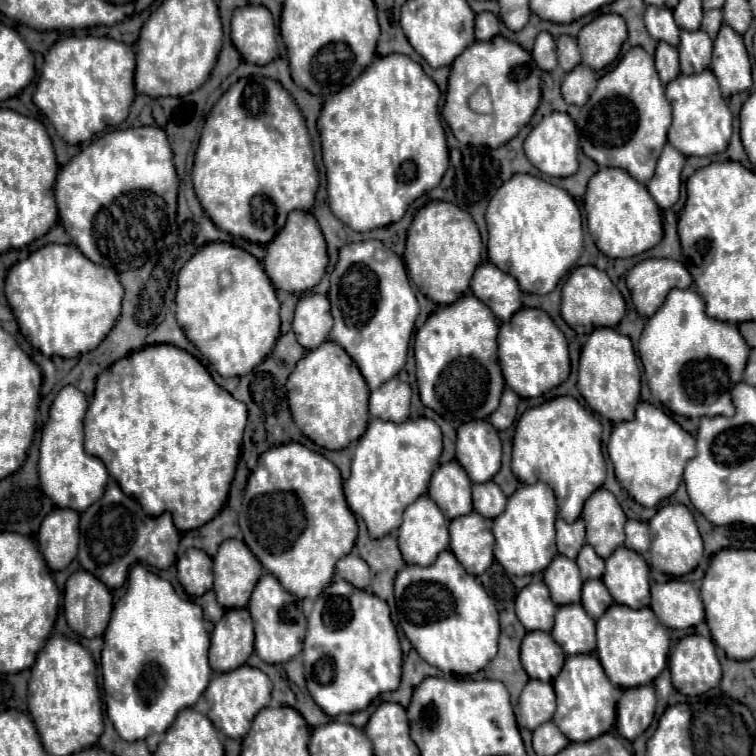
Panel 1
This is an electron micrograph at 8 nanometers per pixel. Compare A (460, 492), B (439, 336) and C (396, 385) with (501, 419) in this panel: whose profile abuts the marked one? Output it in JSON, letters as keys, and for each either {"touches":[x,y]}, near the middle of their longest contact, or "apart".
{"A":"apart","B":{"touches":[498,404]},"C":"apart"}

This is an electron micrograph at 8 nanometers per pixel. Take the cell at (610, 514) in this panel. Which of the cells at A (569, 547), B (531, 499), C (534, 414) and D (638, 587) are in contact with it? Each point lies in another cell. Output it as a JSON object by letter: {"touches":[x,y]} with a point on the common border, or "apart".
{"A":{"touches":[585,528]},"B":"apart","C":{"touches":[587,499]},"D":{"touches":[613,551]}}

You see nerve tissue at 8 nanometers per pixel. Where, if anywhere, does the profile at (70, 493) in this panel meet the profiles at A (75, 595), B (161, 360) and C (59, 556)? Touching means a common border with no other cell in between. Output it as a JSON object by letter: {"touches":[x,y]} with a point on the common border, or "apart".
{"A":"apart","B":{"touches":[83,443]},"C":{"touches":[67,508]}}

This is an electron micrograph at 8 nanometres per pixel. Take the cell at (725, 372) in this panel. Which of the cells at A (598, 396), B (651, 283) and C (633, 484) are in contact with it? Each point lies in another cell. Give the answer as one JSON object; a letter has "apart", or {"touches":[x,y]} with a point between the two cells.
{"A":{"touches":[637,356]},"B":{"touches":[666,298]},"C":{"touches":[664,408]}}

